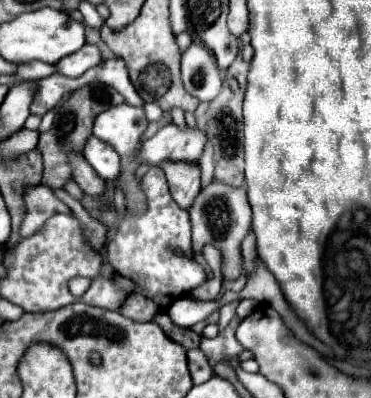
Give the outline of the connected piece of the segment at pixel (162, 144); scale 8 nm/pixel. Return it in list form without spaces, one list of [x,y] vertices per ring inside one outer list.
[[[166,124],[152,138],[144,140],[140,150],[140,162],[158,166],[164,160],[198,162],[204,150],[204,132],[200,128],[178,128]]]

